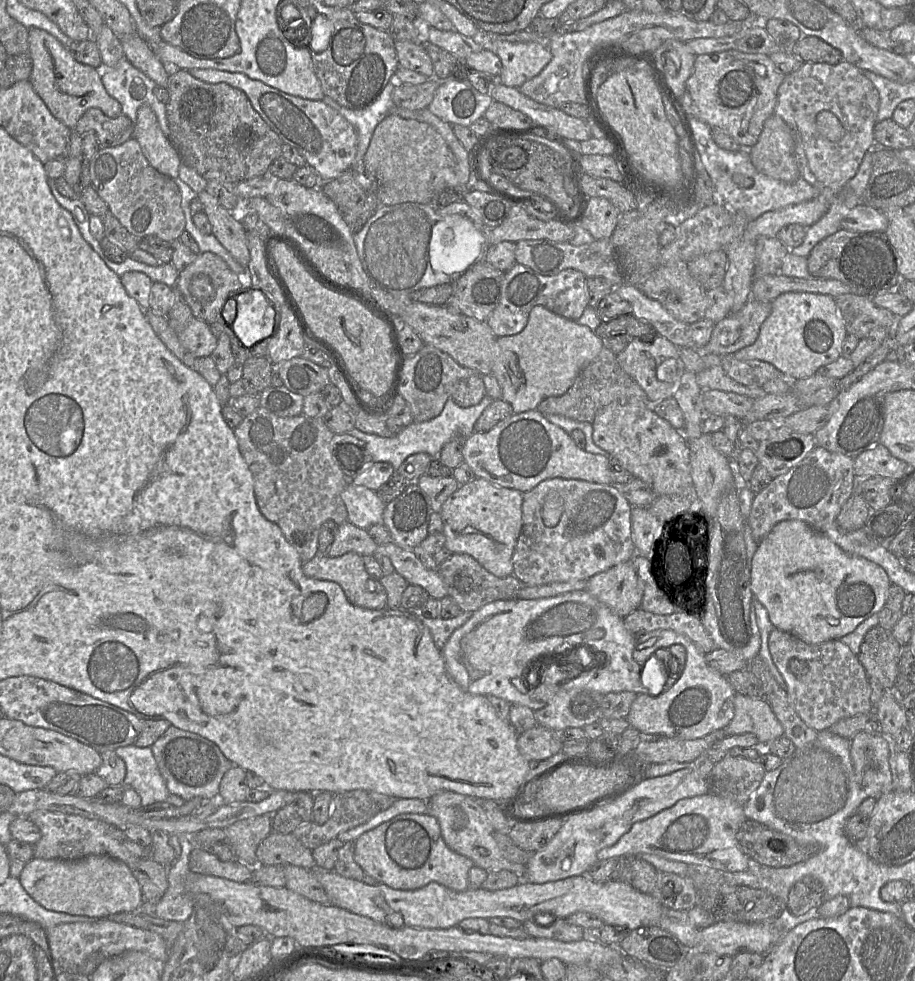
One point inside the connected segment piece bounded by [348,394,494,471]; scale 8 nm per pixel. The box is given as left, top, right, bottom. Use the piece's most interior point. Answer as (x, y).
(430, 436)

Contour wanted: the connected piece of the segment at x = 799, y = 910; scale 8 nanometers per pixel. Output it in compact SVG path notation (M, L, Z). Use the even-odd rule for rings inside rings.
M812 876L803 877L789 891L787 908L793 915L801 916L817 910L824 902L824 886Z

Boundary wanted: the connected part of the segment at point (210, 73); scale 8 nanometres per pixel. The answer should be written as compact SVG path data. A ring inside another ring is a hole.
M216 69L187 70L193 77L210 83L227 83L245 93L254 110L278 137L295 148L305 159L307 165L314 168L321 181L330 180L342 173L354 169L357 149L357 133L354 127L335 109L322 100L309 100L289 95L254 80L243 73L233 73Z

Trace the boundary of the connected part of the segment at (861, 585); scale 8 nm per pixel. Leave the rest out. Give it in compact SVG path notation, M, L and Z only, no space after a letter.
M801 520L777 523L758 543L751 562L750 588L754 597L766 608L770 622L775 628L808 644L839 640L853 632L859 624L885 606L891 584L881 566L844 552L822 531Z

